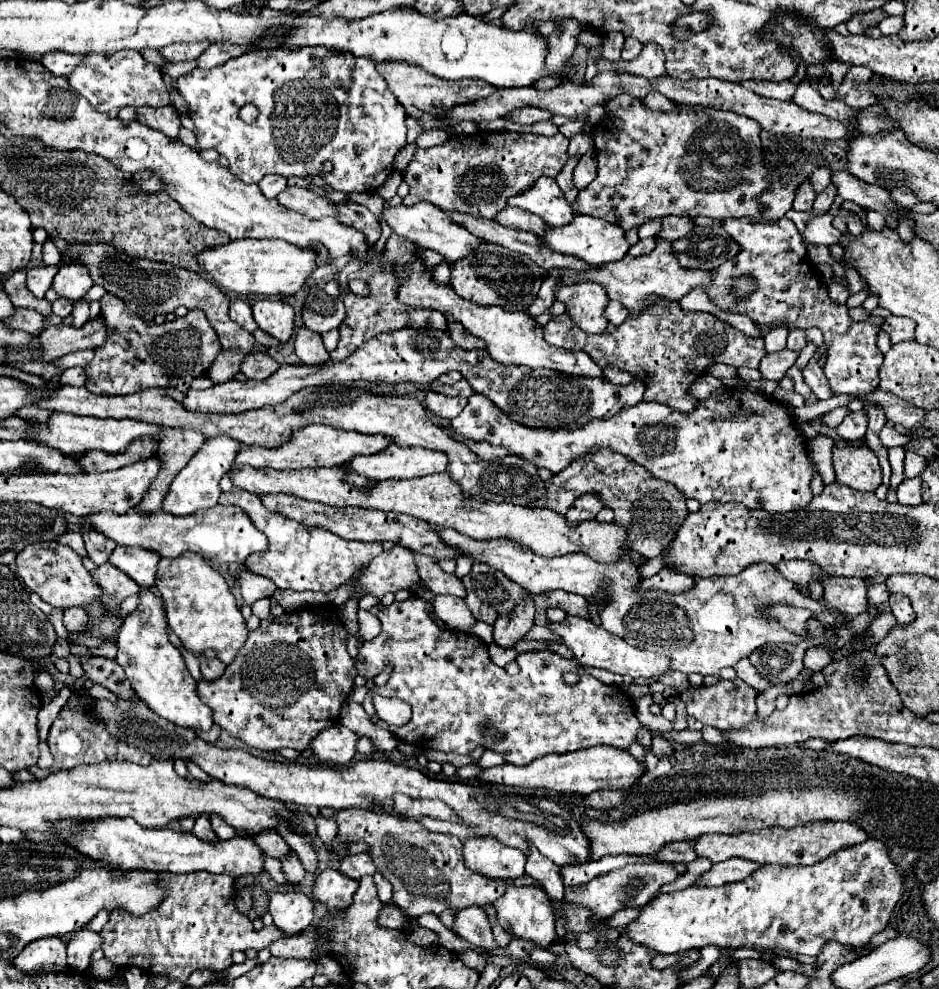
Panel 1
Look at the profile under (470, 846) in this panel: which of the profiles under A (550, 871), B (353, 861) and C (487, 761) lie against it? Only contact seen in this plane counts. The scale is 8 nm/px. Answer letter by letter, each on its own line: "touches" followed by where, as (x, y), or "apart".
A: touches (525, 862)
B: apart
C: apart

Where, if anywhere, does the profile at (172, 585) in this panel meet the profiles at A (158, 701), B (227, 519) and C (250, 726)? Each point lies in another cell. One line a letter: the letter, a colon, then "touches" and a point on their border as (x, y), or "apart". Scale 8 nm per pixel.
A: touches (166, 620)
B: touches (192, 553)
C: touches (239, 649)

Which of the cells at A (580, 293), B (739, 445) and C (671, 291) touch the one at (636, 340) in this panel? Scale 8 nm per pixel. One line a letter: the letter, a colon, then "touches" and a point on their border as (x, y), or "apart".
A: touches (579, 327)
B: touches (670, 406)
C: touches (652, 304)

